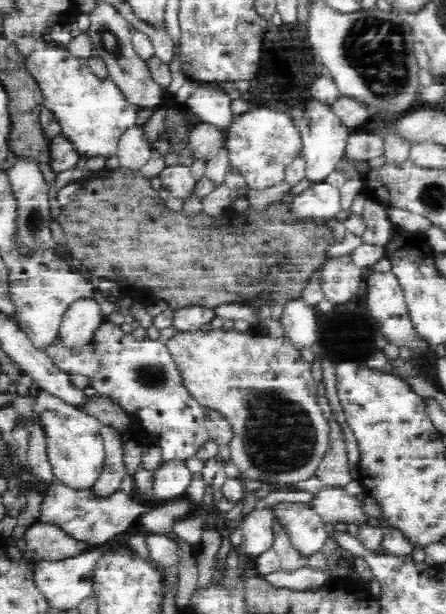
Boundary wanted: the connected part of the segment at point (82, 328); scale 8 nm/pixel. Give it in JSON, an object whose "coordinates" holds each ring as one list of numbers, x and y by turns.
{"coordinates":[[81,297,74,300,62,315,59,335,68,347,79,347,86,344,94,329,105,316,95,298]]}

